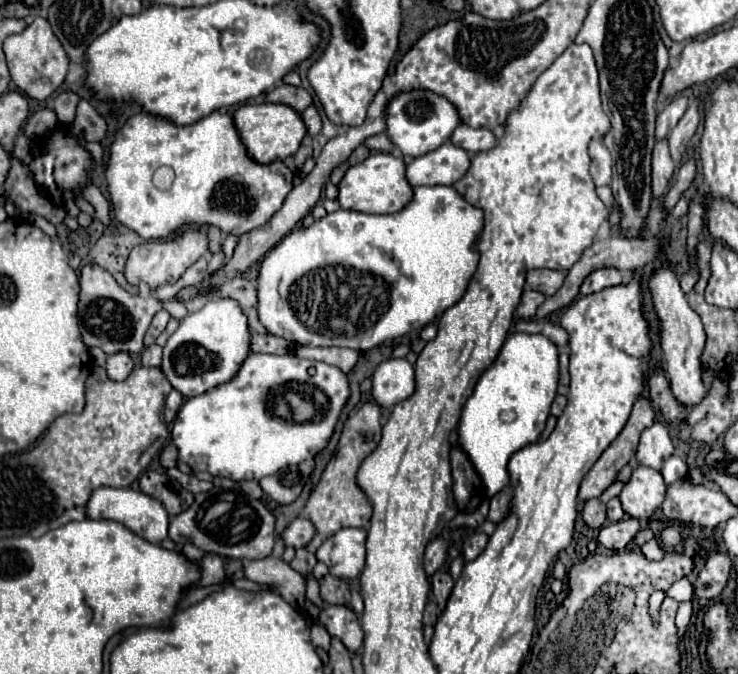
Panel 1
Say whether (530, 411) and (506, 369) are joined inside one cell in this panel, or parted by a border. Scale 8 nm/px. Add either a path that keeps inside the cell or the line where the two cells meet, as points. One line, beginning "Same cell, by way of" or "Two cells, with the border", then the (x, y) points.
Same cell, by way of (522, 388)

